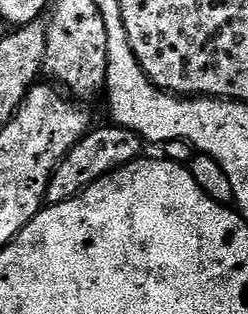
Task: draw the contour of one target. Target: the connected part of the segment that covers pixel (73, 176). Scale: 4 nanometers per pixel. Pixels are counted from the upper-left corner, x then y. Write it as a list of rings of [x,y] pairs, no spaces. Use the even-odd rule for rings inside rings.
[[[106,122],[103,128],[91,127],[86,136],[80,138],[80,142],[76,142],[76,146],[72,146],[69,154],[56,166],[56,170],[48,182],[46,204],[59,204],[76,198],[85,188],[92,186],[92,182],[139,159],[143,155],[142,147],[144,147],[142,136],[119,124]]]

